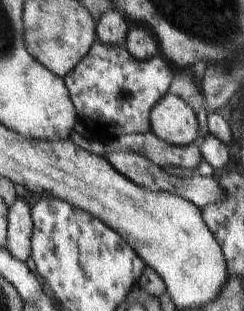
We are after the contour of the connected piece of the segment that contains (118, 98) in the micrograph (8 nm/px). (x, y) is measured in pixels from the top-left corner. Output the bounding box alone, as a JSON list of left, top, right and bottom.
[63,40,173,137]

